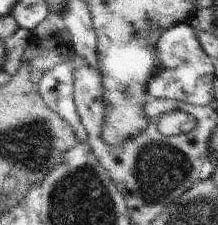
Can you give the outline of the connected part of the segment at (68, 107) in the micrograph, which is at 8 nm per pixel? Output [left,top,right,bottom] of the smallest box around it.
[39,60,88,143]

